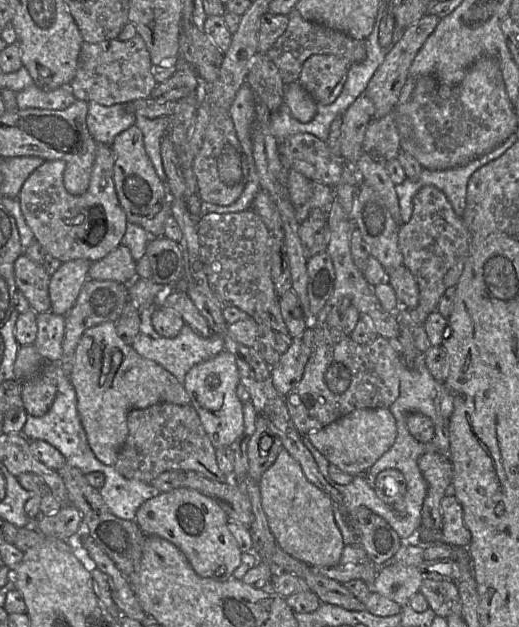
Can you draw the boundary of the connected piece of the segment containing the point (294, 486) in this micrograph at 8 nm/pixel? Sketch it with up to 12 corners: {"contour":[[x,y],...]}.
{"contour":[[285,448],[259,481],[277,545],[311,567],[345,547],[330,497]]}

